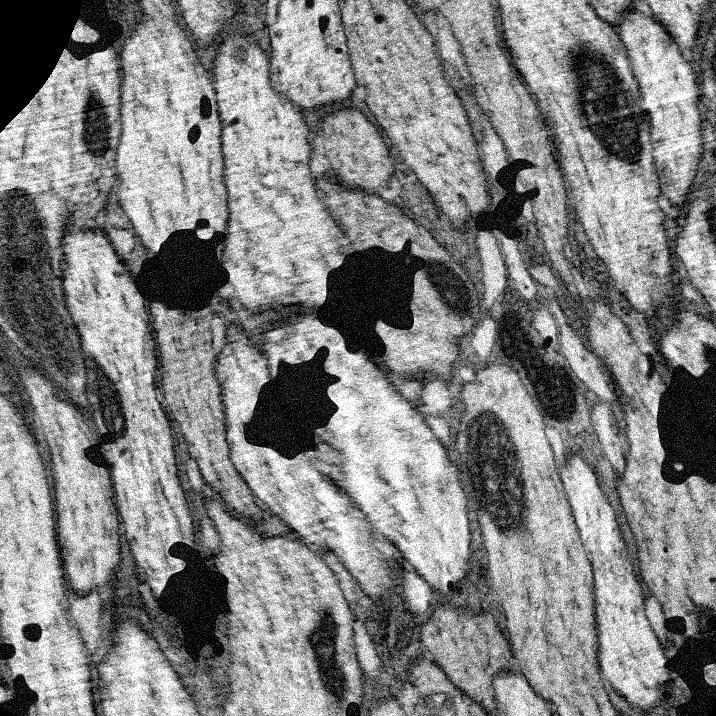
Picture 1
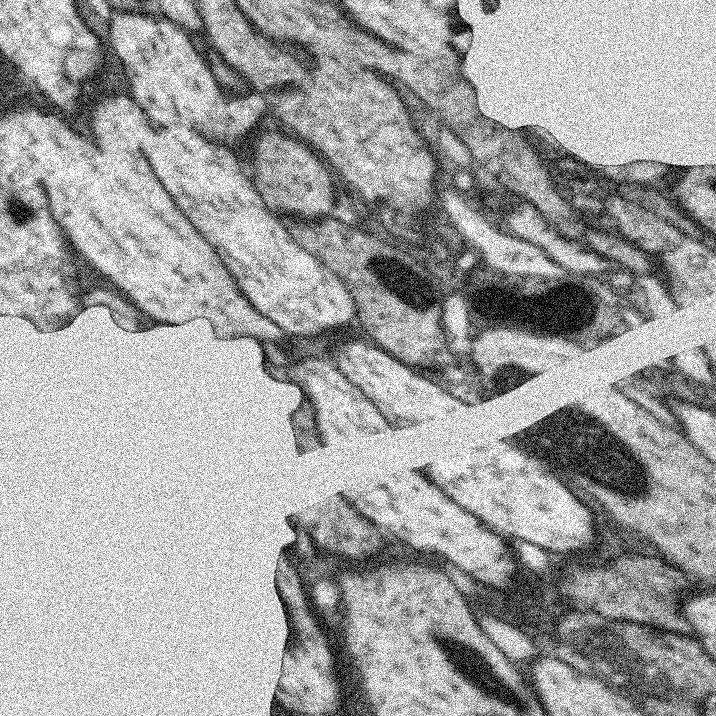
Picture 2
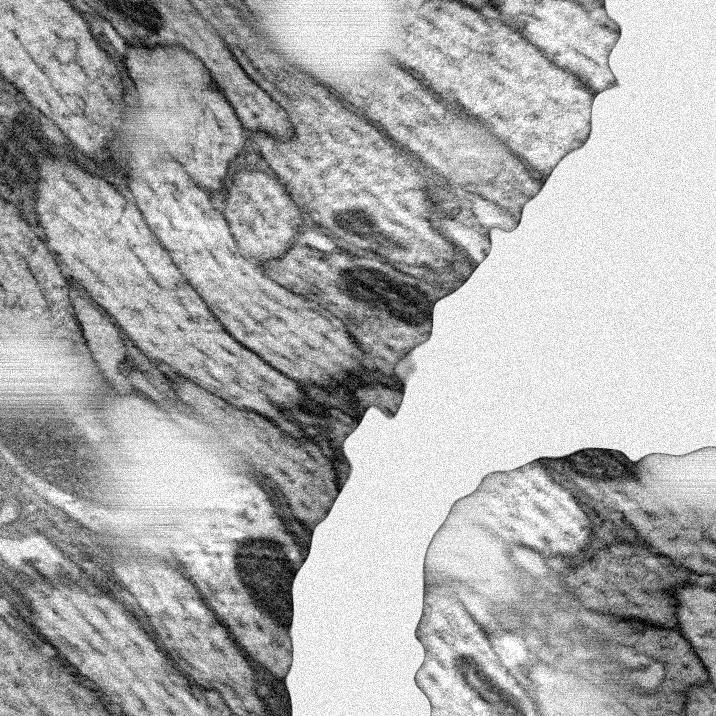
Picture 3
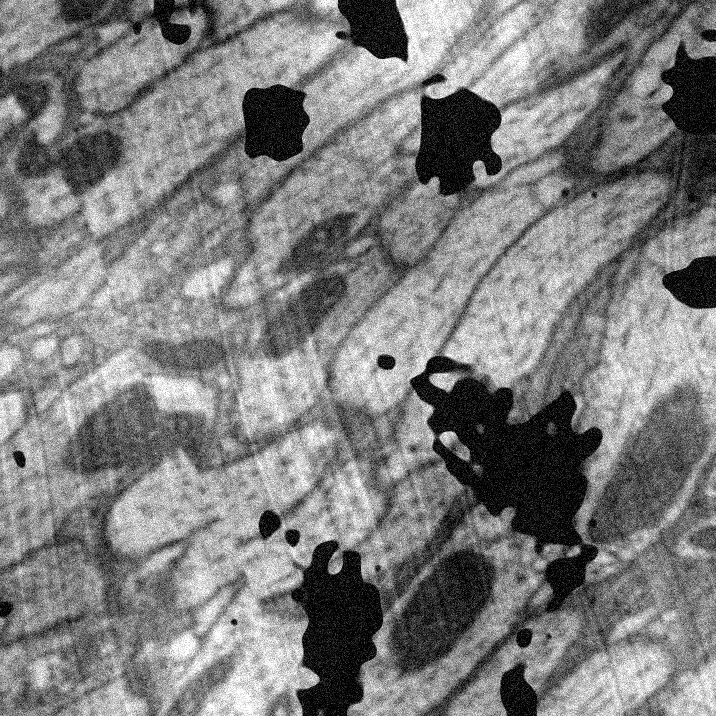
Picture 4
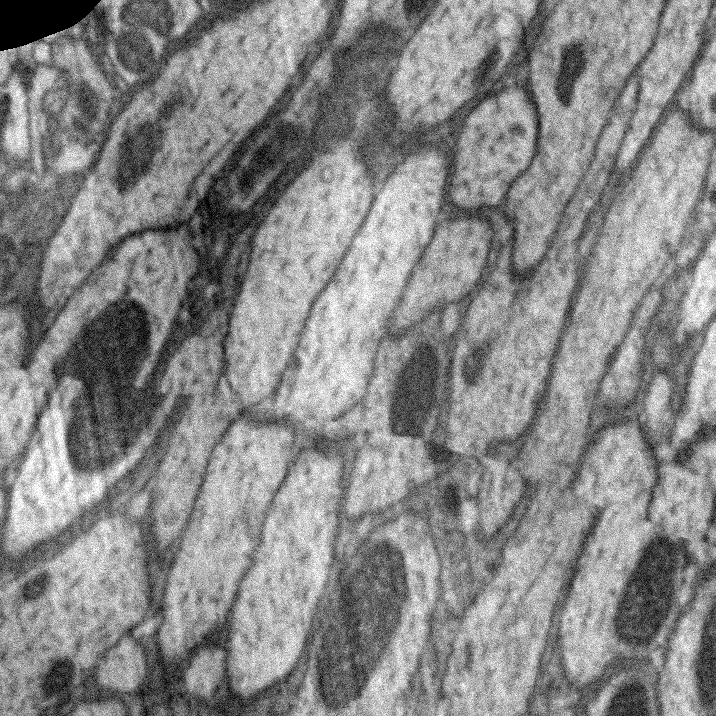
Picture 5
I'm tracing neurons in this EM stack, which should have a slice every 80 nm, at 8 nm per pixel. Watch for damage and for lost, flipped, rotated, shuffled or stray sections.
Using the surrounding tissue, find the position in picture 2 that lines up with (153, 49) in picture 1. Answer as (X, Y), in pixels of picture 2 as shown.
(4, 117)

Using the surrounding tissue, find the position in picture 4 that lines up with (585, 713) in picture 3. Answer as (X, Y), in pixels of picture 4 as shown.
(112, 708)

